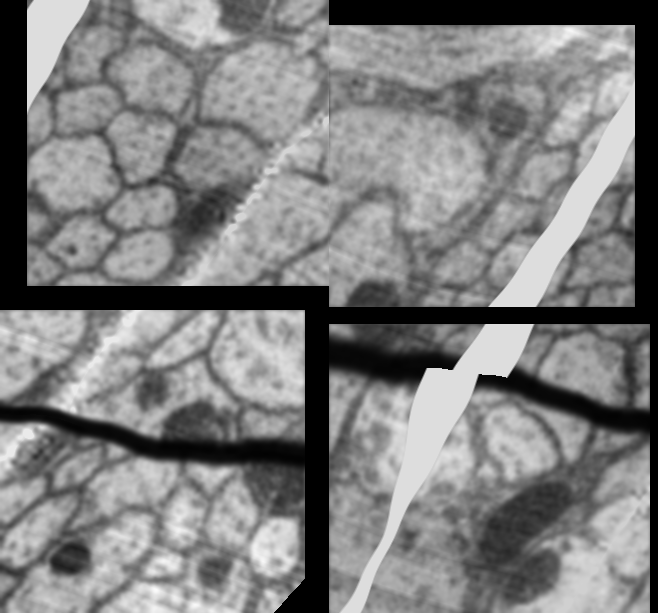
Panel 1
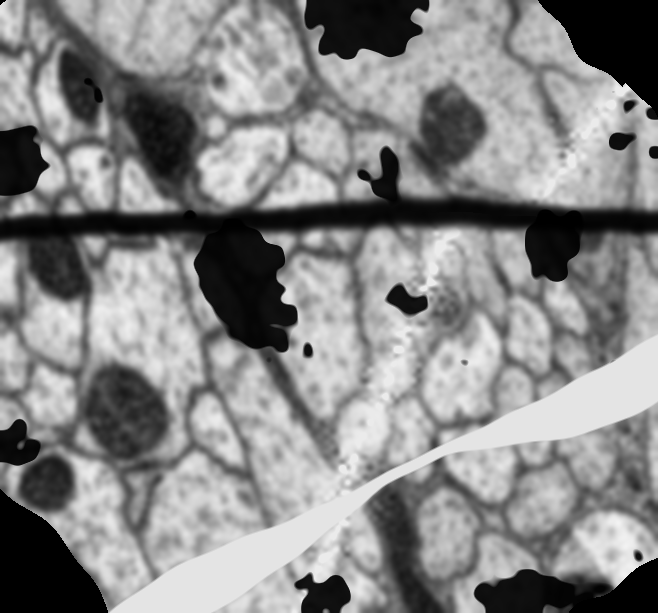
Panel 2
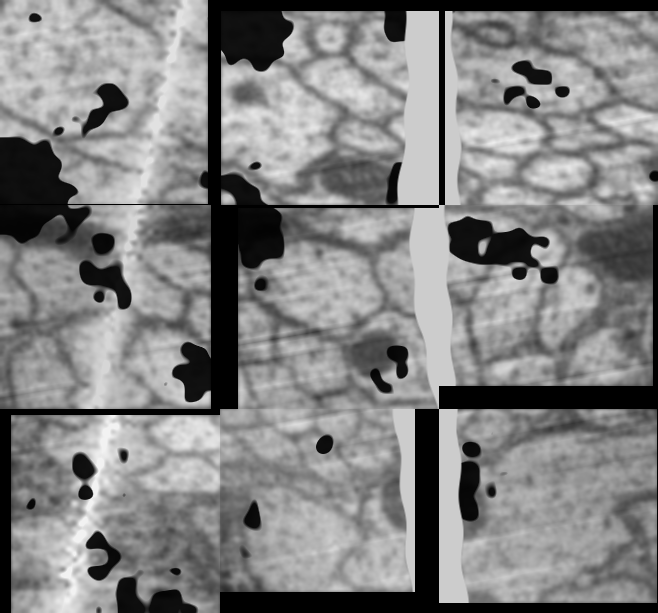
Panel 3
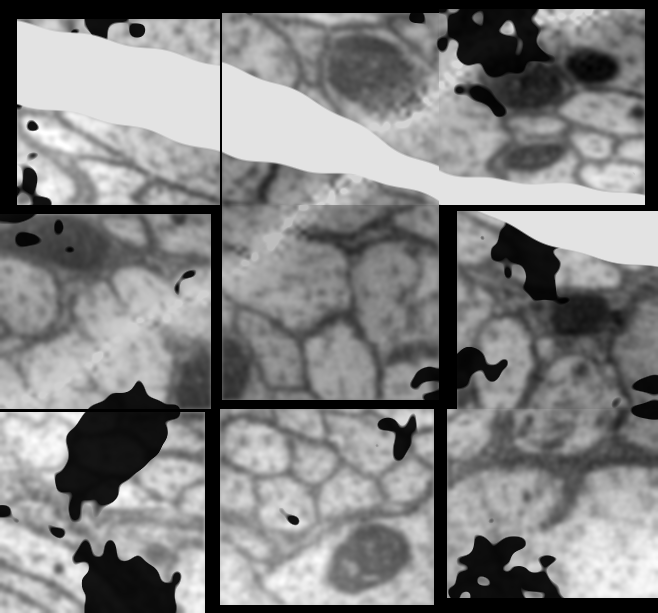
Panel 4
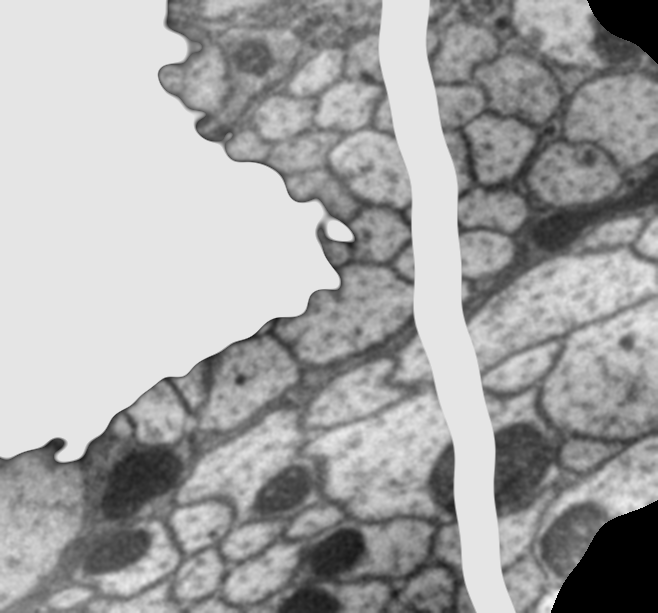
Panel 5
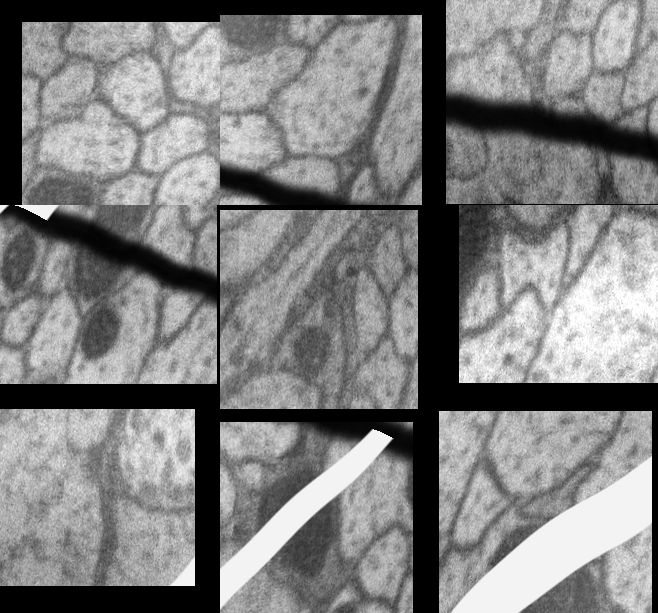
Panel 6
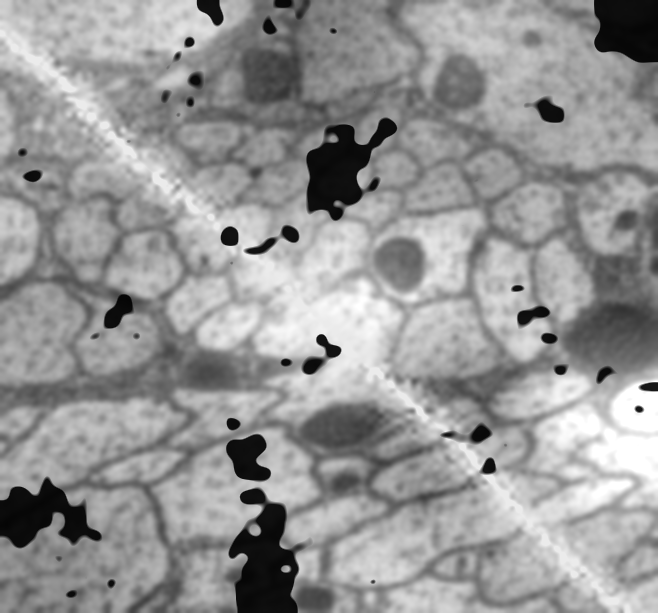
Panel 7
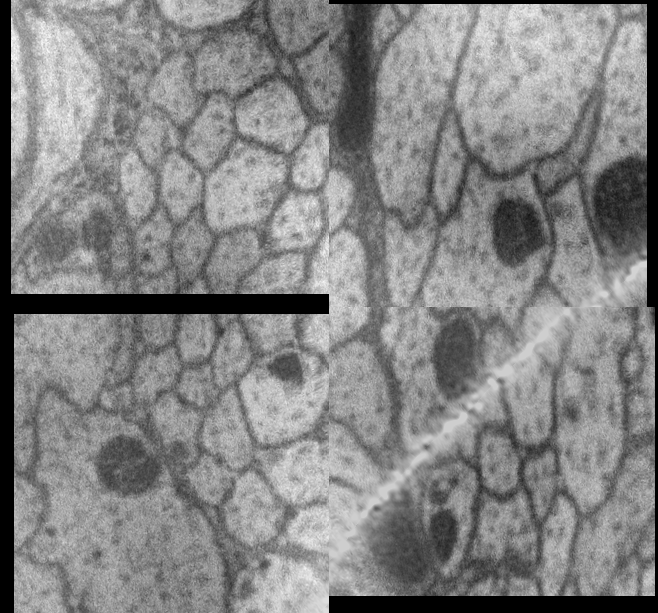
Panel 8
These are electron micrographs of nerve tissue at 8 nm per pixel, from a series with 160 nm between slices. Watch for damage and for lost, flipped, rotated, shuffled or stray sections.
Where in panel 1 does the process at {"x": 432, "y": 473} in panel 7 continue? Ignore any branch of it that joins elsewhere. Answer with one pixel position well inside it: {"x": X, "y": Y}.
{"x": 40, "y": 527}

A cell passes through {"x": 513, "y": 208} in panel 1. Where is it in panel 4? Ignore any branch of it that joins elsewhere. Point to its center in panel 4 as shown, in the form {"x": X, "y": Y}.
{"x": 224, "y": 486}

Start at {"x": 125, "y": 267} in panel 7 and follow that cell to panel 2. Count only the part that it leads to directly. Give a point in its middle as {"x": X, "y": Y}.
{"x": 485, "y": 468}

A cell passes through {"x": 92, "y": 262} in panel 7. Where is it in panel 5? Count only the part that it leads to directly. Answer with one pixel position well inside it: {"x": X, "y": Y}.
{"x": 516, "y": 85}

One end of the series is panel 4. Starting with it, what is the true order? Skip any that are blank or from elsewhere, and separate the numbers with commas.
4, 6, 2, 5, 1, 8, 3, 7

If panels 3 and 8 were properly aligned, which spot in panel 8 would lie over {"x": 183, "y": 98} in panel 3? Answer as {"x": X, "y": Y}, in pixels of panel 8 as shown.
{"x": 484, "y": 177}

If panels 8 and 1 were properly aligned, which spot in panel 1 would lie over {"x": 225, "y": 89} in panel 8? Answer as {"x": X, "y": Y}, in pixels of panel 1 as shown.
{"x": 119, "y": 95}

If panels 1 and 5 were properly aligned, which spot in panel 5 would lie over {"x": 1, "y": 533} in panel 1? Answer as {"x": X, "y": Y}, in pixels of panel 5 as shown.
{"x": 248, "y": 553}

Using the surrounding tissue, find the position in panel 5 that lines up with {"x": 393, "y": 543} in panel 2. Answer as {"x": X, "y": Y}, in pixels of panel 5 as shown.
{"x": 599, "y": 221}

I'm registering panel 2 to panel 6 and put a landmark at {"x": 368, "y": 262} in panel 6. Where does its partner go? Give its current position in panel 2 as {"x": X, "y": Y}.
{"x": 592, "y": 350}

